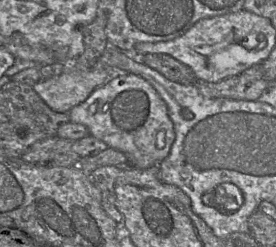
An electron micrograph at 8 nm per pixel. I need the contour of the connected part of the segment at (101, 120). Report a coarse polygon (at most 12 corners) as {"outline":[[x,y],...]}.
{"outline":[[120,74],[69,111],[69,121],[159,166],[175,139],[147,80]]}

